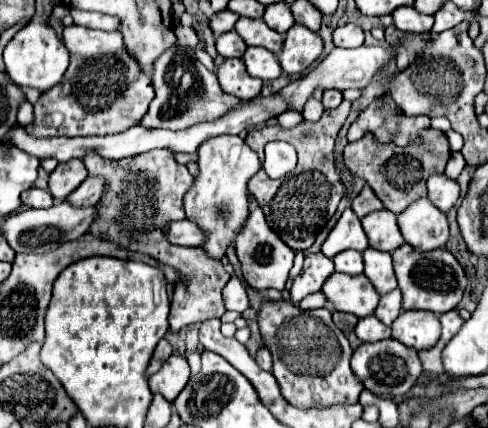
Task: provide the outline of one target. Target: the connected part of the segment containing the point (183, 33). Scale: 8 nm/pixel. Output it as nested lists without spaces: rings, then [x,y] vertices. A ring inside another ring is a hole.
[[[179,25],[175,27],[175,35],[179,37],[179,45],[165,51],[155,61],[155,67],[153,67],[155,99],[151,101],[149,113],[141,121],[141,125],[147,129],[187,129],[195,123],[213,121],[217,117],[223,117],[225,113],[229,113],[229,109],[241,103],[237,97],[223,93],[217,81],[217,75],[211,73],[207,67],[203,67],[195,59],[191,47],[199,43],[199,37],[193,31],[193,27]],[[191,77],[193,77],[193,93],[191,93]]]

